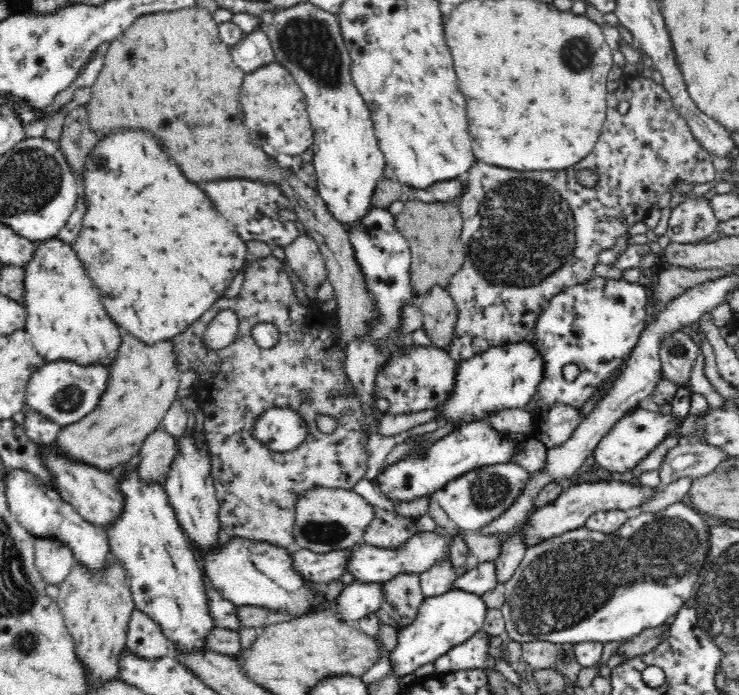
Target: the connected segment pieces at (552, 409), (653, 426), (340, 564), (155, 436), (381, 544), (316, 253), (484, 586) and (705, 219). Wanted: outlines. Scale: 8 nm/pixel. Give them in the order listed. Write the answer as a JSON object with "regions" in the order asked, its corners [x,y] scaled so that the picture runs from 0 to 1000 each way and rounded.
{"regions":[[[[751,580],[723,596],[725,630],[739,643],[739,647],[758,642],[774,627],[788,601],[782,590],[783,587],[774,583]]],[[[863,590],[863,593],[853,594],[836,604],[815,627],[815,633],[809,635],[804,650],[801,650],[804,665],[827,681],[854,676],[873,656],[877,656],[877,650],[882,650],[899,633],[899,627],[904,622],[909,622],[909,616],[912,616],[912,606],[909,606],[907,596],[890,597],[880,590]]],[[[480,786],[452,791],[441,797],[430,797],[414,790],[396,790],[401,820],[418,837],[449,837],[470,823],[472,803]]],[[[218,610],[199,627],[194,643],[188,647],[191,663],[185,675],[189,688],[199,694],[222,696],[235,653],[238,653],[238,629],[227,624]]],[[[506,728],[506,745],[495,757],[490,780],[512,788],[539,788],[563,765],[558,748]]],[[[409,337],[383,355],[388,381],[414,412],[414,424],[428,432],[433,412],[444,403],[436,364],[424,342]]],[[[659,806],[650,809],[641,819],[631,822],[613,837],[613,842],[622,849],[652,858],[660,849],[681,846],[682,837],[675,837],[673,833],[670,806]]],[[[936,282],[908,302],[903,337],[908,348],[947,350],[966,334],[972,319],[963,309],[958,286]]]]}

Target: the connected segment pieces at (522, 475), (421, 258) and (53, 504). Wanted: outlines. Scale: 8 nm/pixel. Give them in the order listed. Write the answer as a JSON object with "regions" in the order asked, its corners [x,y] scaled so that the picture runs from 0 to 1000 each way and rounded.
{"regions":[[[[696,665],[652,671],[636,676],[636,679],[628,679],[617,691],[609,691],[602,701],[593,702],[583,712],[583,718],[625,763],[650,764],[663,754],[663,750],[679,742],[690,731],[690,727],[698,722],[717,686],[717,679]]],[[[555,283],[547,292],[545,304],[536,309],[533,317],[536,328],[547,337],[556,357],[558,416],[567,427],[574,427],[585,412],[595,410],[605,414],[610,399],[628,380],[628,351],[622,342],[625,311],[622,311],[621,288],[575,292]]],[[[15,675],[7,695],[12,735],[41,770],[57,776],[73,773],[87,780],[97,790],[100,803],[123,820],[133,820],[143,809],[150,791],[141,757],[111,747],[96,725],[87,722],[73,704],[60,696],[46,681]]]]}

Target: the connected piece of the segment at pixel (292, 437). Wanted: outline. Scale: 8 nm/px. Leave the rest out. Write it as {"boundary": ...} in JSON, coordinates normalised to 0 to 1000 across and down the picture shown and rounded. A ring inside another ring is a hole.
{"boundary":[[[392,586],[360,587],[341,613],[341,627],[365,649],[402,646],[417,627],[417,614]]]}

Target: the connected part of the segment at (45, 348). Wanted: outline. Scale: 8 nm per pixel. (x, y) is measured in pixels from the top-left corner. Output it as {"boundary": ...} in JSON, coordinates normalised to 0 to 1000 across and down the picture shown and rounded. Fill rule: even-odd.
{"boundary":[[[77,340],[46,347],[43,373],[30,386],[34,419],[30,437],[35,443],[34,472],[41,494],[46,496],[51,509],[64,519],[99,518],[106,524],[153,522],[166,476],[154,465],[154,460],[150,460],[129,409],[118,399],[116,388],[96,355],[96,350],[84,347]]]}

